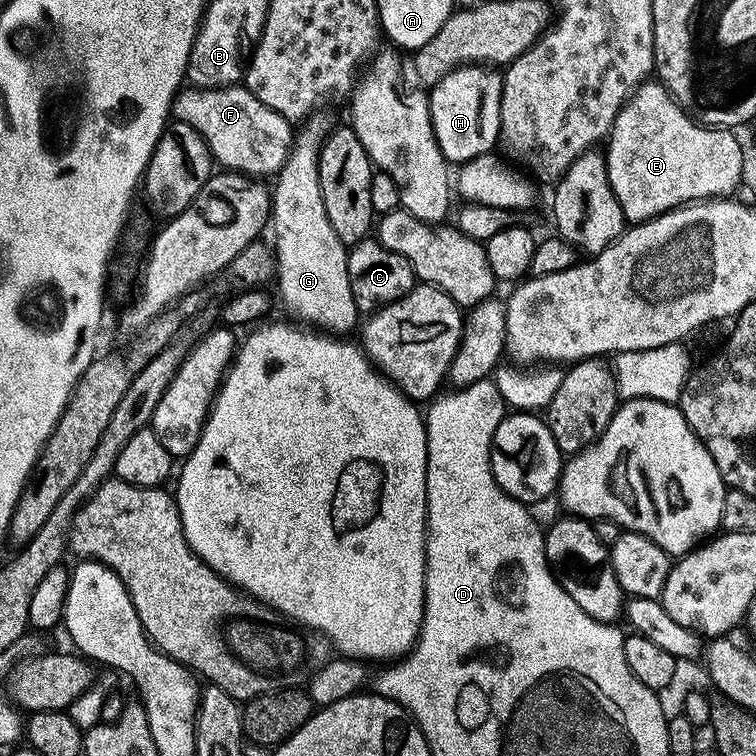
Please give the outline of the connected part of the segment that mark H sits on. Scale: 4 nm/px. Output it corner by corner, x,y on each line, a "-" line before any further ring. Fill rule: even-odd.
492,66
455,68
450,74
443,76
437,84
431,85
428,97
430,118
438,146
447,158
449,165
459,166
467,160
487,156
497,147
500,139
500,103
502,102
503,89
504,77

